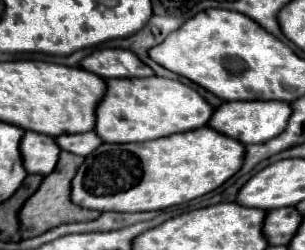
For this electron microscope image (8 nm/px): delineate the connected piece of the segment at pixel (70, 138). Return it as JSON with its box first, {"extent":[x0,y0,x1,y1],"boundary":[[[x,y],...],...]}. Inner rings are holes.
{"extent":[57,133,103,155],"boundary":[[[79,133],[79,135],[61,135],[57,137],[57,143],[61,143],[61,149],[73,151],[75,155],[91,155],[103,141],[97,133]]]}

